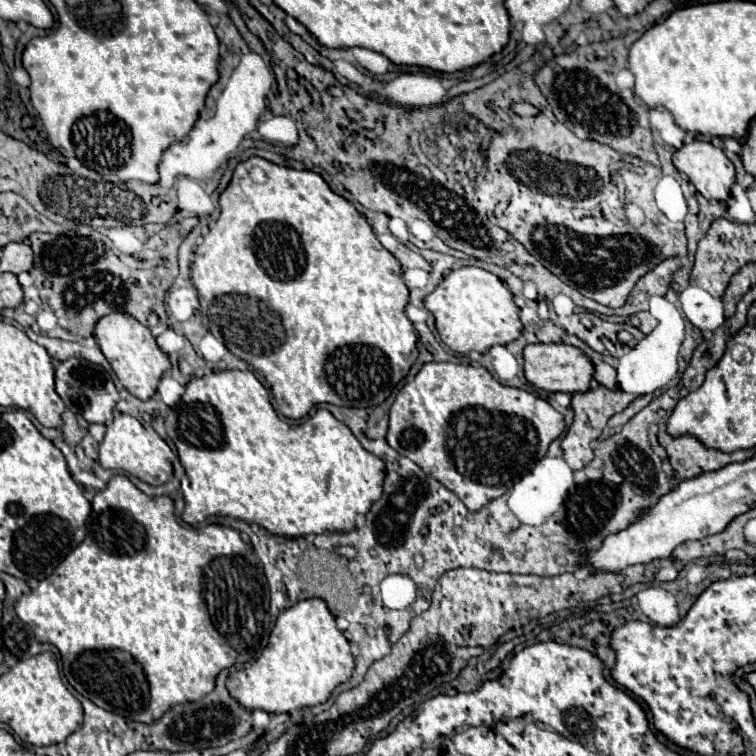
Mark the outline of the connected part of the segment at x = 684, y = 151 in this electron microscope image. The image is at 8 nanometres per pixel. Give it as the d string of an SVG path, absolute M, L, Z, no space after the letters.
M708 141L684 143L674 153L674 167L690 179L704 199L724 201L736 183L732 161Z

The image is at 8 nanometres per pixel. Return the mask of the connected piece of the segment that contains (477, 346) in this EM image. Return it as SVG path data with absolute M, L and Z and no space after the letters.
M460 267L450 271L444 281L424 299L426 309L436 317L440 339L456 353L484 353L492 345L506 345L520 337L522 323L508 285L494 273L480 267Z

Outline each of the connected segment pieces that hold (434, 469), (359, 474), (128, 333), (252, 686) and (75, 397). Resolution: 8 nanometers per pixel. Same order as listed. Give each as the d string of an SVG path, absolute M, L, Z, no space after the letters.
M426 363L396 395L396 401L390 407L386 439L400 455L412 459L424 473L436 477L444 487L456 493L468 509L478 511L482 505L508 493L512 485L546 455L548 445L558 439L564 429L564 417L548 401L498 383L484 367Z
M232 369L232 371L218 371L218 373L210 373L210 375L204 375L204 377L190 379L188 385L186 385L186 391L182 395L182 401L178 405L174 405L170 409L170 413L166 415L166 431L168 431L168 437L174 441L174 445L178 449L181 464L184 465L188 481L190 482L189 488L181 488L183 498L186 499L186 507L184 507L182 519L186 523L190 523L190 525L196 525L196 523L204 521L210 515L228 515L228 517L244 519L248 523L256 521L260 527L264 527L270 533L280 535L280 537L302 537L302 535L308 535L308 533L348 531L348 529L354 527L354 517L358 513L366 513L370 509L370 505L382 493L382 483L384 483L384 475L386 475L384 461L378 459L376 455L372 455L370 451L366 451L358 443L358 439L352 435L352 431L342 421L338 421L330 411L318 409L314 417L308 417L302 423L284 423L276 415L276 411L272 409L266 387L254 377L252 371Z
M116 311L110 315L104 315L94 325L94 339L112 365L116 377L120 383L138 399L148 401L158 387L158 381L166 369L170 369L168 355L158 347L154 335L148 327L144 327L136 317L124 311Z
M304 599L292 605L290 609L284 609L276 625L270 633L268 647L262 651L262 655L251 663L245 664L228 675L228 691L232 697L236 697L246 709L264 709L268 713L292 713L302 707L312 707L318 703L328 701L334 687L348 681L354 671L354 655L350 651L350 641L346 635L336 627L336 619L330 613L326 601L322 599Z
M76 357L56 367L56 393L72 413L82 415L88 423L110 423L114 407L120 399L110 375L106 375L98 365Z

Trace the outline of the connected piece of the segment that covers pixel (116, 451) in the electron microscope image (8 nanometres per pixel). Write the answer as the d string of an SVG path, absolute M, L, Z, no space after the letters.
M116 413L100 445L98 461L106 469L122 469L148 485L162 485L166 483L166 479L172 477L172 461L168 459L168 453L170 453L168 449L170 447L158 437L158 433L154 431L150 433L148 429L144 429L138 419L134 419L132 415Z

